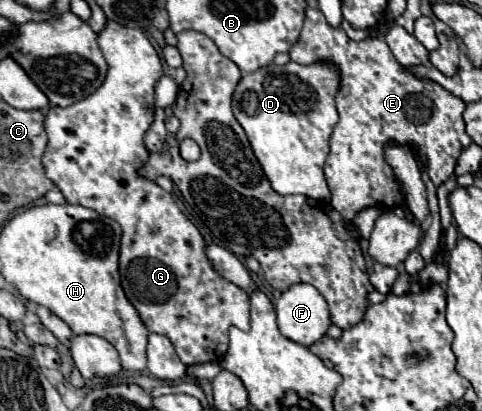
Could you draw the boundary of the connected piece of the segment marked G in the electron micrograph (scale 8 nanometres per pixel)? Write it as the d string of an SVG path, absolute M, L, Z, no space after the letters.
M107 21L99 33L99 47L107 59L109 73L103 85L81 103L69 107L51 107L45 117L45 129L49 135L47 153L43 157L47 177L65 195L67 203L79 203L95 209L99 215L115 219L121 229L121 285L139 311L143 323L151 333L169 337L179 359L185 365L199 365L221 361L229 347L229 327L247 331L249 325L249 297L235 283L215 273L205 259L205 241L197 227L179 211L173 197L157 183L139 175L139 169L147 163L149 153L143 145L143 135L153 123L153 97L155 81L163 75L161 59L141 29L131 29L115 21Z

